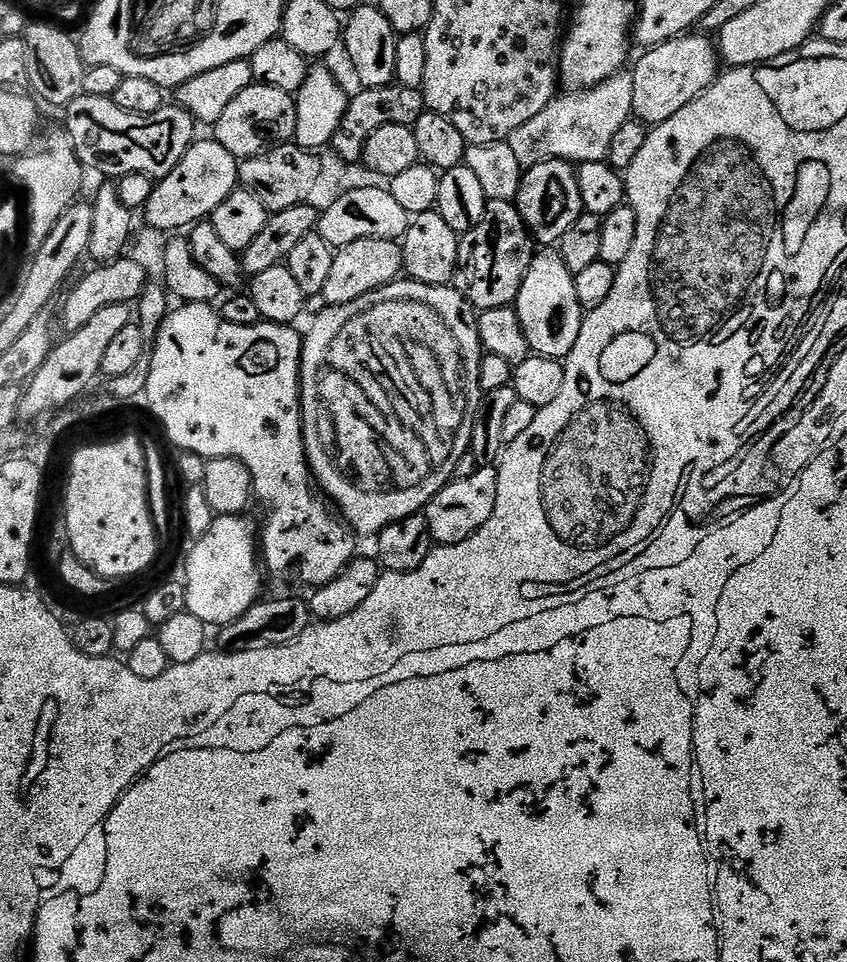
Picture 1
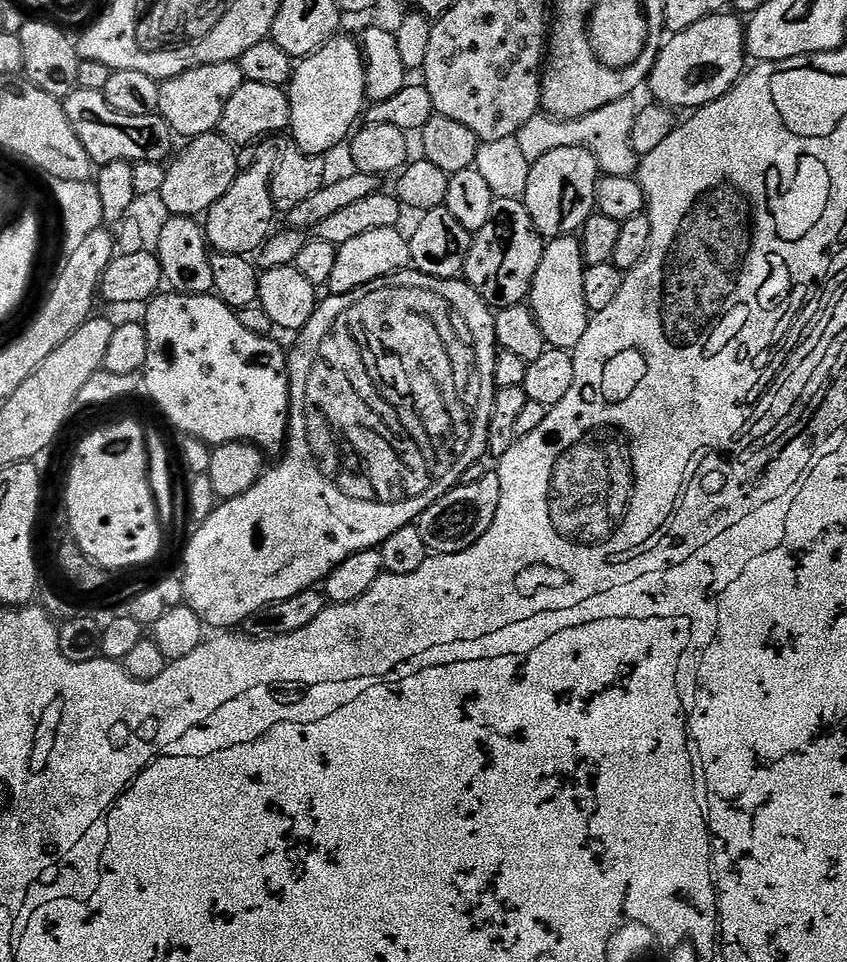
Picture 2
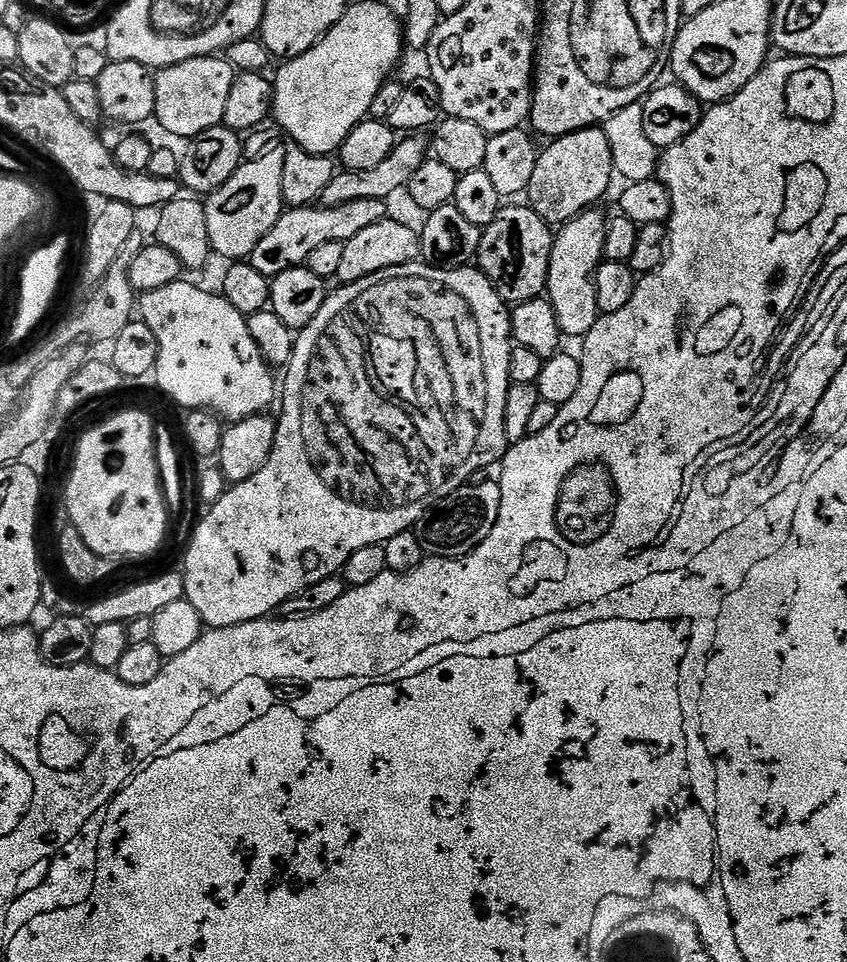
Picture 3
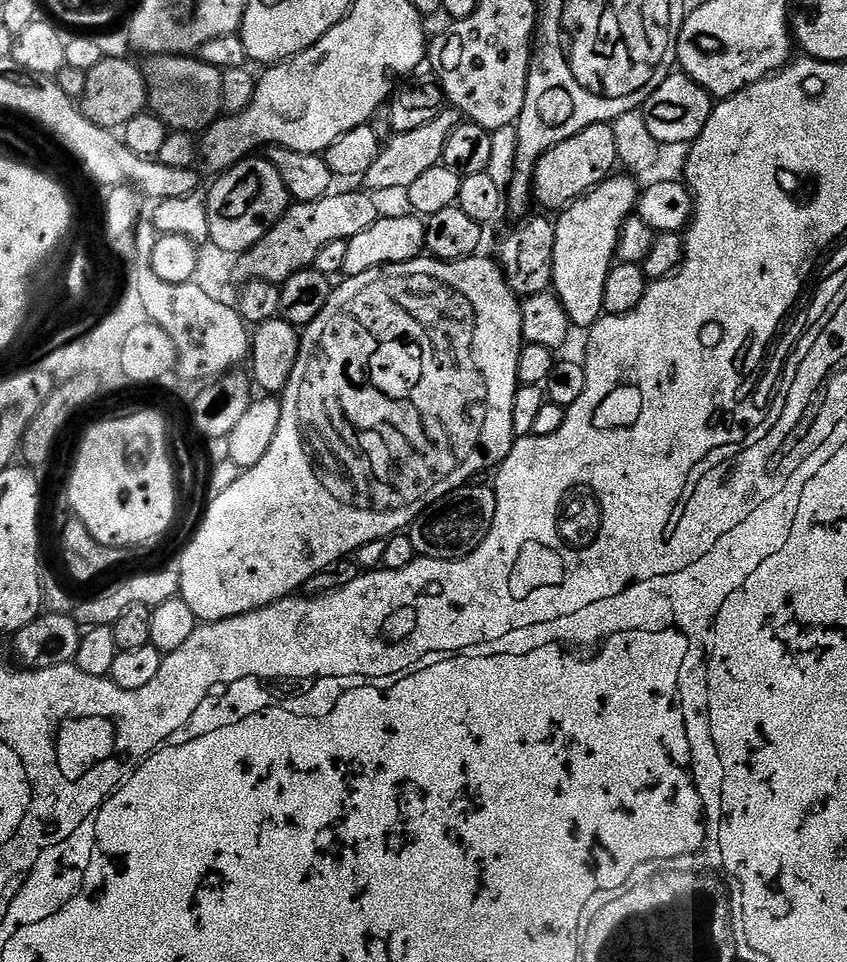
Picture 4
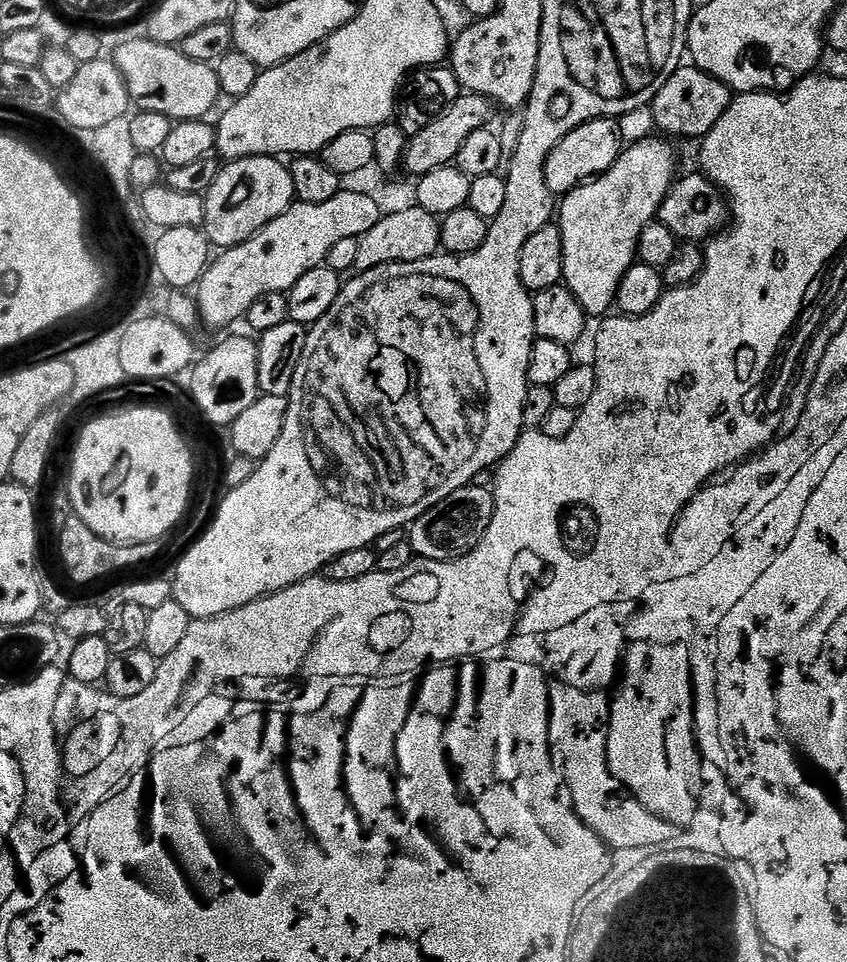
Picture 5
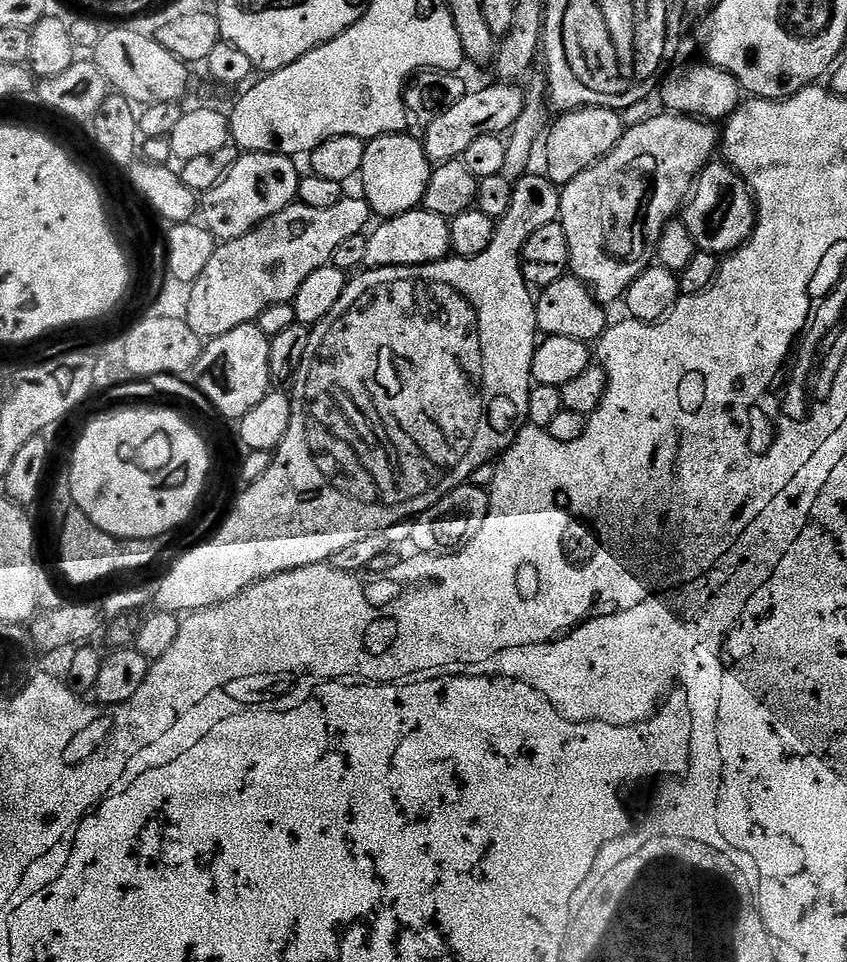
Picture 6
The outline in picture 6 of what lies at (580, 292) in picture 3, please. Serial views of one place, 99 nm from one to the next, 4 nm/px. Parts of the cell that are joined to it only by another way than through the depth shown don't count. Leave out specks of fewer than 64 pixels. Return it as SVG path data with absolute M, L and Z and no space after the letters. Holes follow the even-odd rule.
M661 114L642 122L638 126L628 128L618 142L618 146L614 146L614 150L610 150L610 154L603 156L597 164L590 166L585 172L578 174L578 178L574 178L570 183L560 188L560 218L558 222L566 230L566 242L570 242L570 272L577 280L592 289L592 294L596 297L598 303L605 306L611 306L615 300L617 303L628 291L628 287L632 285L634 278L641 276L650 267L656 255L656 244L660 241L662 230L683 209L693 191L697 176L715 157L712 156L715 152L717 155L718 128L715 123L698 120L695 116Z

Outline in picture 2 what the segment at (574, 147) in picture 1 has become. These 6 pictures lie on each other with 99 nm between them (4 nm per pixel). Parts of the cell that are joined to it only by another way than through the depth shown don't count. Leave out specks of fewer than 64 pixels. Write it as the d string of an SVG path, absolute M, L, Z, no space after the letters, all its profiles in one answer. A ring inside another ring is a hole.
M635 95L623 96L610 106L602 106L602 110L594 110L582 118L561 120L547 114L537 114L518 130L516 141L522 154L530 161L542 158L542 154L550 154L550 150L562 150L562 146L578 146L588 148L594 154L601 173L604 176L631 176L638 172L638 157L632 145L634 122L642 107Z

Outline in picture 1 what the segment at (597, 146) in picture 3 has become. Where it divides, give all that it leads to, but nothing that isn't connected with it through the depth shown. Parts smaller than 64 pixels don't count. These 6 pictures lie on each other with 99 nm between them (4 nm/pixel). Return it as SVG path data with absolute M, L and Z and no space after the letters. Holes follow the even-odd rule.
M547 160L527 169L514 203L533 237L541 245L555 245L562 238L562 234L566 234L566 230L570 230L570 226L578 222L580 213L584 211L576 168L566 160Z

